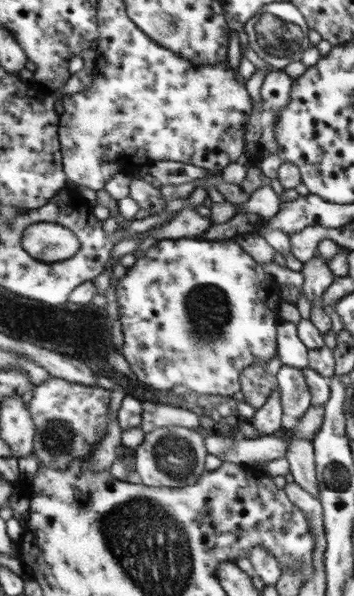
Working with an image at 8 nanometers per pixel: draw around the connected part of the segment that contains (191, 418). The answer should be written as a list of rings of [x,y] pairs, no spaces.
[[[149,400],[141,402],[141,405],[143,405],[143,412],[139,428],[145,435],[161,427],[180,426],[194,429],[199,426],[199,416],[186,408],[185,410],[171,408],[171,406],[155,404]]]

